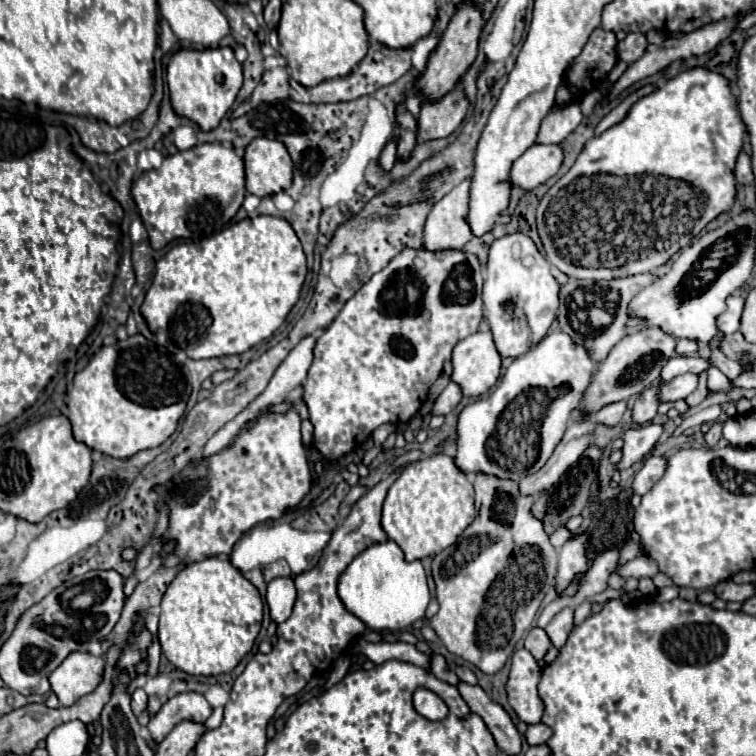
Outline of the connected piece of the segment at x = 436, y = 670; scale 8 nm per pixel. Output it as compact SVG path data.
M433 654L433 656L431 656L431 672L433 672L439 680L445 680L445 682L449 682L449 684L457 684L457 682L459 682L457 674L455 674L453 670L449 670L447 660L445 660L441 654Z

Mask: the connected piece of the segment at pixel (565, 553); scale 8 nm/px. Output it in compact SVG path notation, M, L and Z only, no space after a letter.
M587 532L571 536L563 548L559 550L559 566L557 566L557 576L555 576L555 592L561 596L573 578L581 572L587 570Z

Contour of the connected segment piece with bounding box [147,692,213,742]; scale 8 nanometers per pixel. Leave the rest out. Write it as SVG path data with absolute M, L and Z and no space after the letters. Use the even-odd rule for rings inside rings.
M183 692L183 694L173 696L167 704L163 704L159 714L151 718L147 728L149 728L151 736L157 742L161 742L173 730L175 724L179 724L183 720L205 722L211 716L211 712L213 712L213 708L203 698L203 694L199 694L199 692Z

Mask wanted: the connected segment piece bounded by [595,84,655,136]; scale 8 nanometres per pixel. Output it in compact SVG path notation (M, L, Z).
M647 84L647 86L641 86L639 90L635 90L635 92L631 92L625 100L621 100L599 124L597 124L597 128L595 128L595 136L599 136L601 132L605 132L607 128L611 128L611 126L615 126L617 122L621 122L623 118L625 118L625 114L629 112L629 108L639 100L639 98L643 98L645 94L649 94L649 92L653 92L655 90L655 86L653 84Z

